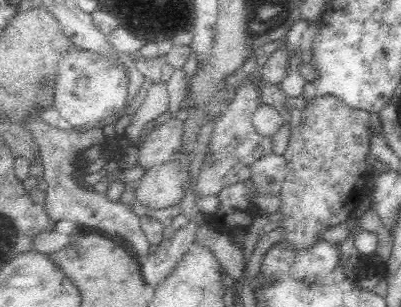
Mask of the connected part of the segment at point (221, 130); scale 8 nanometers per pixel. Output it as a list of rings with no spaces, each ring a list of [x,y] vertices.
[[[255,79],[242,80],[235,92],[235,99],[229,104],[228,112],[225,112],[225,115],[221,116],[221,120],[217,120],[217,124],[214,125],[210,138],[209,154],[207,154],[209,160],[205,162],[205,166],[201,168],[201,173],[197,178],[194,190],[195,198],[197,192],[205,196],[217,195],[225,187],[248,183],[251,176],[251,166],[260,157],[273,153],[270,138],[260,136],[252,122],[253,114],[260,105]]]

